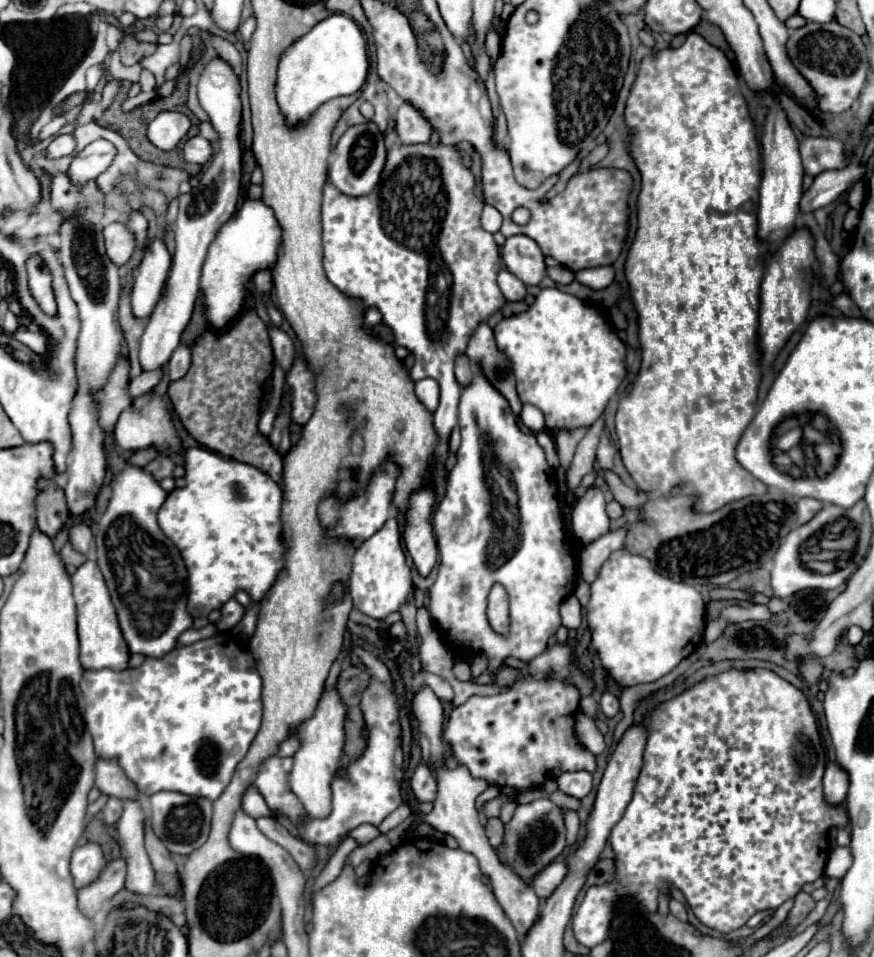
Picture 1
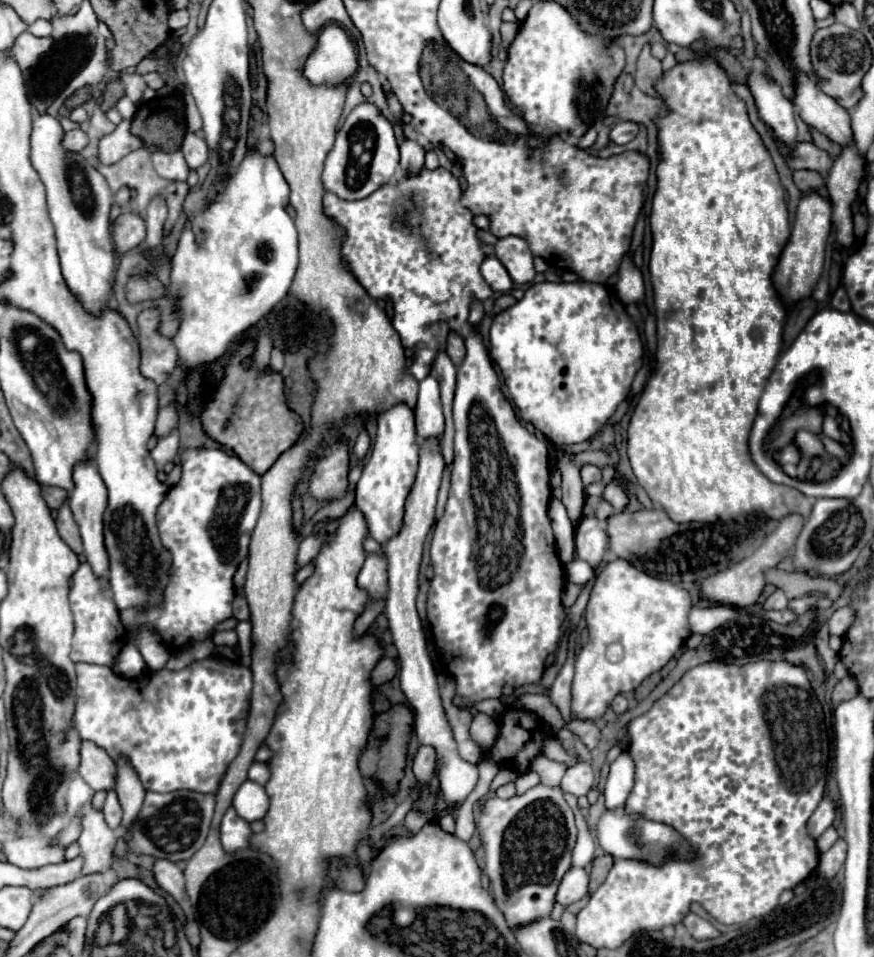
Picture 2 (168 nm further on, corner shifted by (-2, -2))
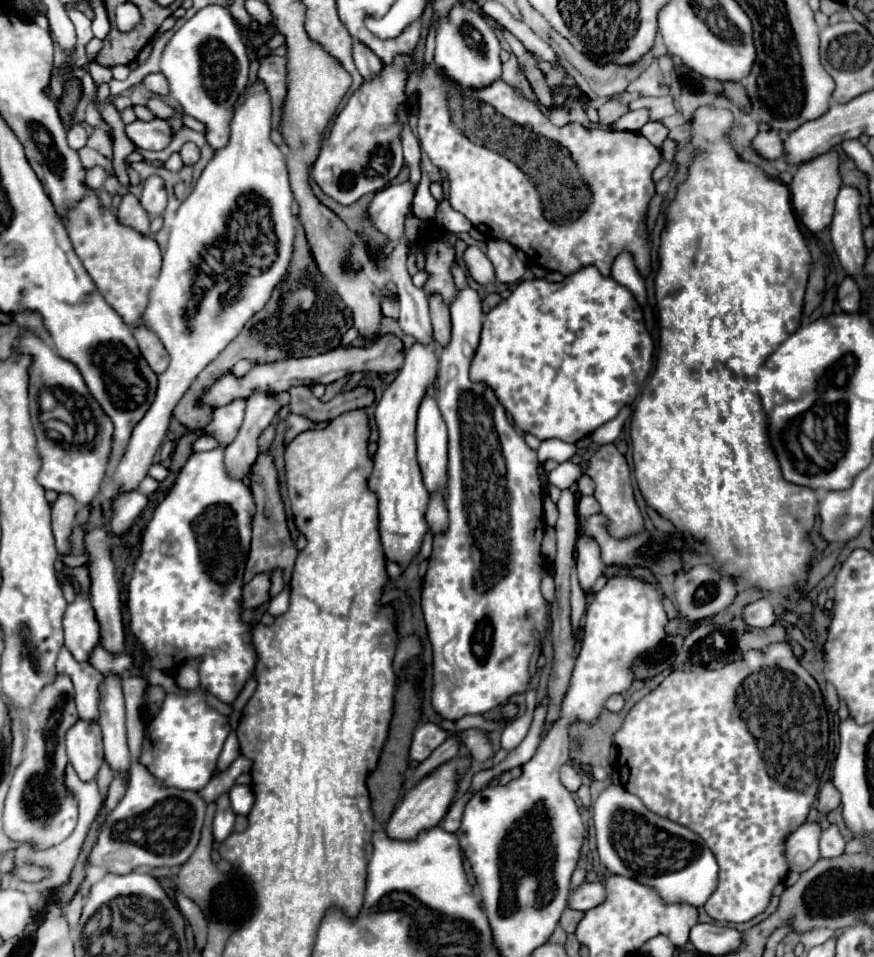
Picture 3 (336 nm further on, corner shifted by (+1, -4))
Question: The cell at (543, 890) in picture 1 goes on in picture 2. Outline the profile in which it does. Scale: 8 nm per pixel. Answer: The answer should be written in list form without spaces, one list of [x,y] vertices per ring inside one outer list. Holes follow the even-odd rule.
[[[571,867],[561,883],[559,883],[559,889],[557,889],[557,895],[555,895],[555,901],[561,903],[563,907],[579,901],[585,893],[587,893],[587,885],[589,885],[589,875],[585,873],[585,869],[581,867]]]

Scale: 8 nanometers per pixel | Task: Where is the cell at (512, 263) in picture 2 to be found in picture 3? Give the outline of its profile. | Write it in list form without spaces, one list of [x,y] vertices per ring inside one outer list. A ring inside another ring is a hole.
[[[490,239],[486,255],[494,265],[498,281],[502,281],[502,283],[518,283],[522,279],[526,267],[524,267],[524,263],[520,261],[516,249],[510,243]]]

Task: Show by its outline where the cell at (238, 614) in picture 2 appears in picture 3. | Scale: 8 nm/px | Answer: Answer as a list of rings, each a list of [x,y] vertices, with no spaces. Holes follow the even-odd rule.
[[[260,573],[250,583],[246,583],[242,597],[244,597],[244,609],[260,607],[262,603],[266,603],[270,599],[270,573]]]

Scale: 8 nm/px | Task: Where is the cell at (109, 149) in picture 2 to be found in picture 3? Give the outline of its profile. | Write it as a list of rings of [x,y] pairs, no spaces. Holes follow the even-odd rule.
[[[136,119],[134,123],[126,125],[126,135],[136,143],[138,149],[150,149],[150,151],[162,151],[170,145],[174,131],[170,127],[168,119],[150,119],[150,121],[140,121]]]

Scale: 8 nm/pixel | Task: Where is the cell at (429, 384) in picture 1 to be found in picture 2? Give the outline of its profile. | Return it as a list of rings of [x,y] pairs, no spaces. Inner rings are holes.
[[[429,375],[419,383],[419,397],[415,407],[415,425],[419,437],[443,435],[443,409],[439,397],[439,381]]]

